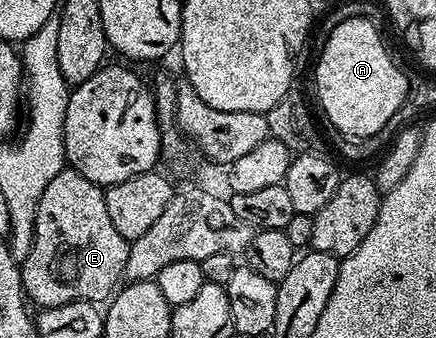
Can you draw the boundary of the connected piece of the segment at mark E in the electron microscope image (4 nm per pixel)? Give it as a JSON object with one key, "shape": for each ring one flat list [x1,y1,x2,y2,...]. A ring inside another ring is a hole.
{"shape":[[65,167,42,191,36,238,30,255,20,266,27,300,40,309,53,309,75,301,100,303,103,297,111,298,124,277,129,244,118,235,118,227,110,223,104,189,75,169]]}

